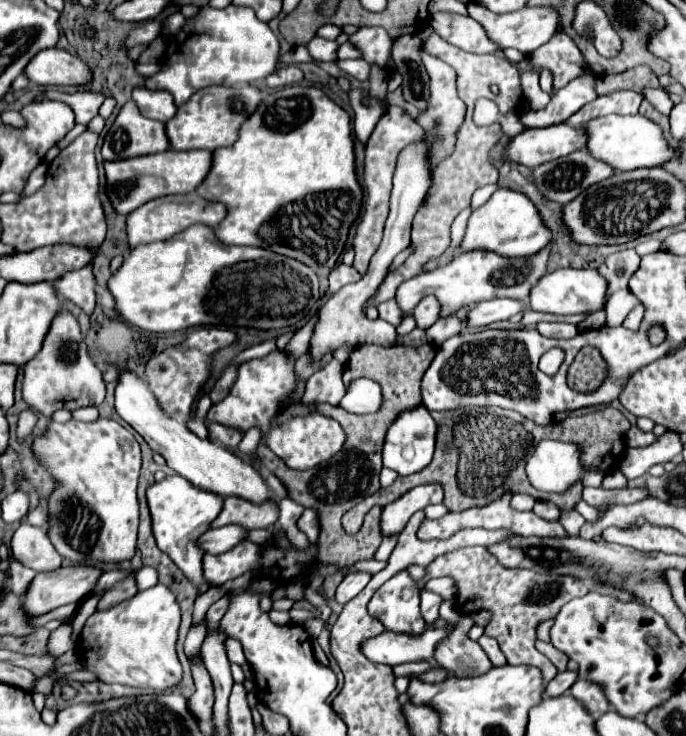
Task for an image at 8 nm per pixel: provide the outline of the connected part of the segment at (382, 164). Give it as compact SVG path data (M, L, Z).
M391 105L385 111L385 115L379 119L377 127L373 129L373 133L371 133L367 145L365 145L365 173L363 173L365 201L363 201L363 211L361 211L361 215L355 223L355 239L353 239L353 247L355 247L353 267L361 275L363 275L363 271L367 271L369 259L381 243L381 233L383 233L387 207L389 207L391 179L393 179L393 171L395 171L395 165L397 165L399 151L403 151L403 147L409 147L411 143L419 143L421 137L423 137L423 129L419 127L419 123L415 123L415 119L403 107Z

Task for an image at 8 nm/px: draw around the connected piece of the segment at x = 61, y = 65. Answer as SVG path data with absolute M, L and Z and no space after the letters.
M51 47L27 63L25 77L37 85L83 85L91 79L91 71L77 55Z

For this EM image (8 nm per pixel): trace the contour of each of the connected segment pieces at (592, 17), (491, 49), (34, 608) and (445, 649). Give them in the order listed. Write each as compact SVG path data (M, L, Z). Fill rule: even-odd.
M597 3L578 4L575 9L573 27L579 27L579 31L583 31L585 27L591 27L593 43L595 43L599 55L615 57L621 51L621 39L615 33L615 29L602 7Z
M433 13L431 27L447 43L451 43L463 51L471 51L471 53L495 53L495 51L499 51L499 47L495 47L495 43L489 41L483 27L475 19L471 19L469 15Z
M59 567L49 573L37 573L21 595L23 613L37 617L57 607L77 603L91 593L101 571L95 567Z
M463 617L455 631L451 631L449 639L443 639L439 647L435 649L435 661L453 671L457 677L475 677L489 671L493 665L485 651L477 647L477 641L467 639L467 631L475 625L473 617Z

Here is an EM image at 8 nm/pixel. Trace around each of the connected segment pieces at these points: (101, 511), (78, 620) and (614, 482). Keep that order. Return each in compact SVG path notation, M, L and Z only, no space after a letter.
M103 417L95 423L71 419L63 425L51 421L47 435L35 439L33 451L59 483L47 501L47 535L57 553L73 565L87 561L121 563L133 559L139 525L137 479L141 469L141 449L133 433L117 421Z
M99 593L88 596L77 610L75 617L71 623L72 632L82 630L87 619L96 611L97 603L99 601Z
M611 471L611 473L605 475L601 487L603 489L621 489L621 487L627 487L627 479L619 471Z

